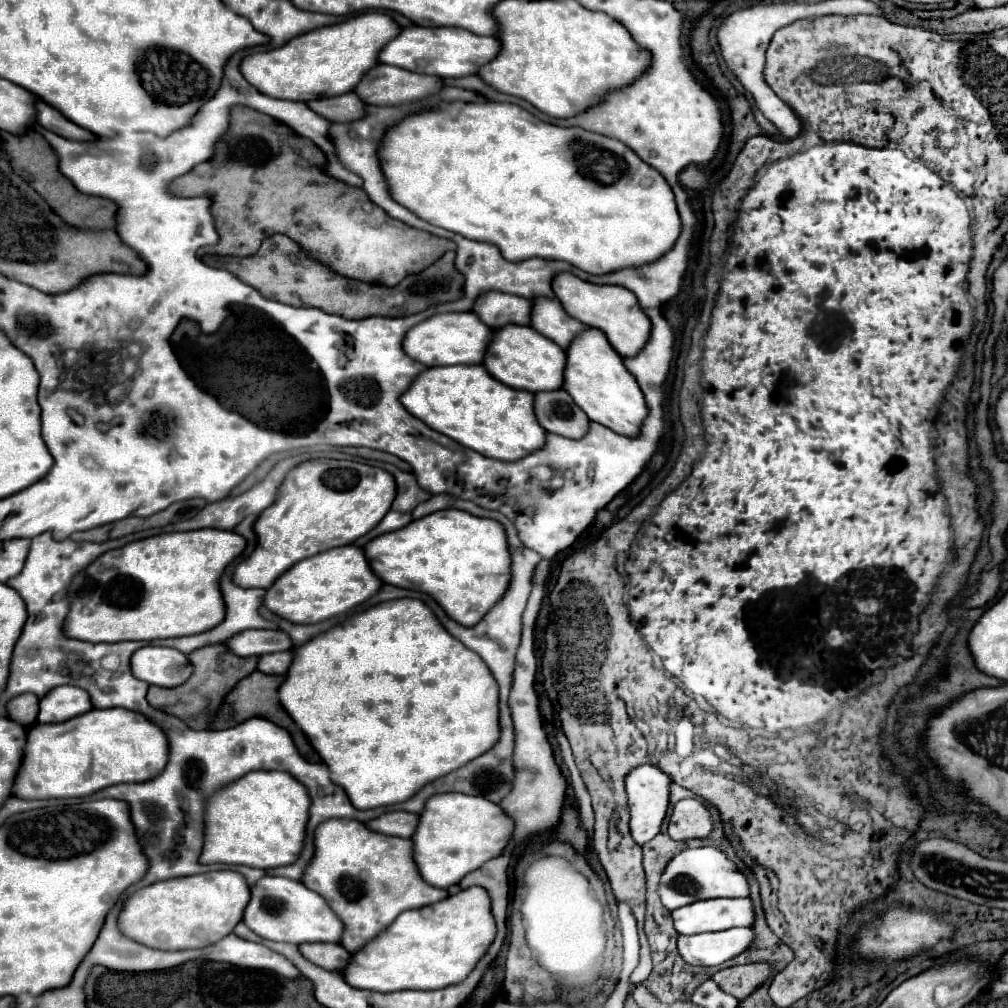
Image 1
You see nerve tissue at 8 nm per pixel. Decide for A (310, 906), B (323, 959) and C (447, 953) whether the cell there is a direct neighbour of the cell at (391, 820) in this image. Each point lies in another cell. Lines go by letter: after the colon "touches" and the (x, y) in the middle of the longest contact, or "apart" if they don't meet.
A: apart
B: apart
C: apart

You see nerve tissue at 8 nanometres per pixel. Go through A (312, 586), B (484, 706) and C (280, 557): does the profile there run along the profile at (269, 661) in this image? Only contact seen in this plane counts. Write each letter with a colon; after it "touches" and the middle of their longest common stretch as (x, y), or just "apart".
A: apart
B: touches (291, 662)
C: apart

